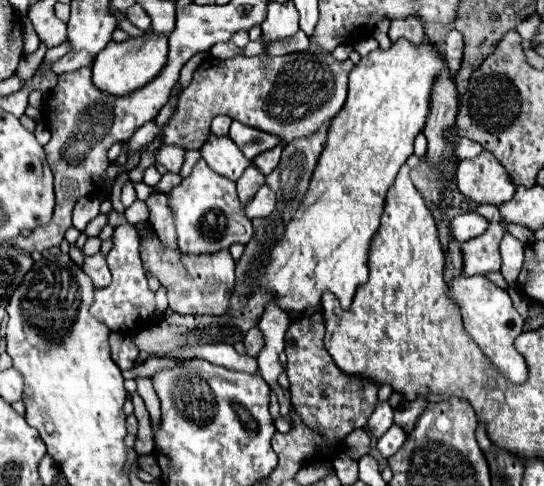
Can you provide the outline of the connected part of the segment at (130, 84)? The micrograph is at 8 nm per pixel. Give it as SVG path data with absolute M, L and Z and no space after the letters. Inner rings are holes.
M148 31L144 37L128 39L124 43L110 41L94 57L92 81L100 91L104 91L112 97L126 97L126 95L138 91L140 87L144 87L146 83L150 83L154 77L158 77L160 71L164 69L166 61L168 61L168 39L162 35L152 35Z

